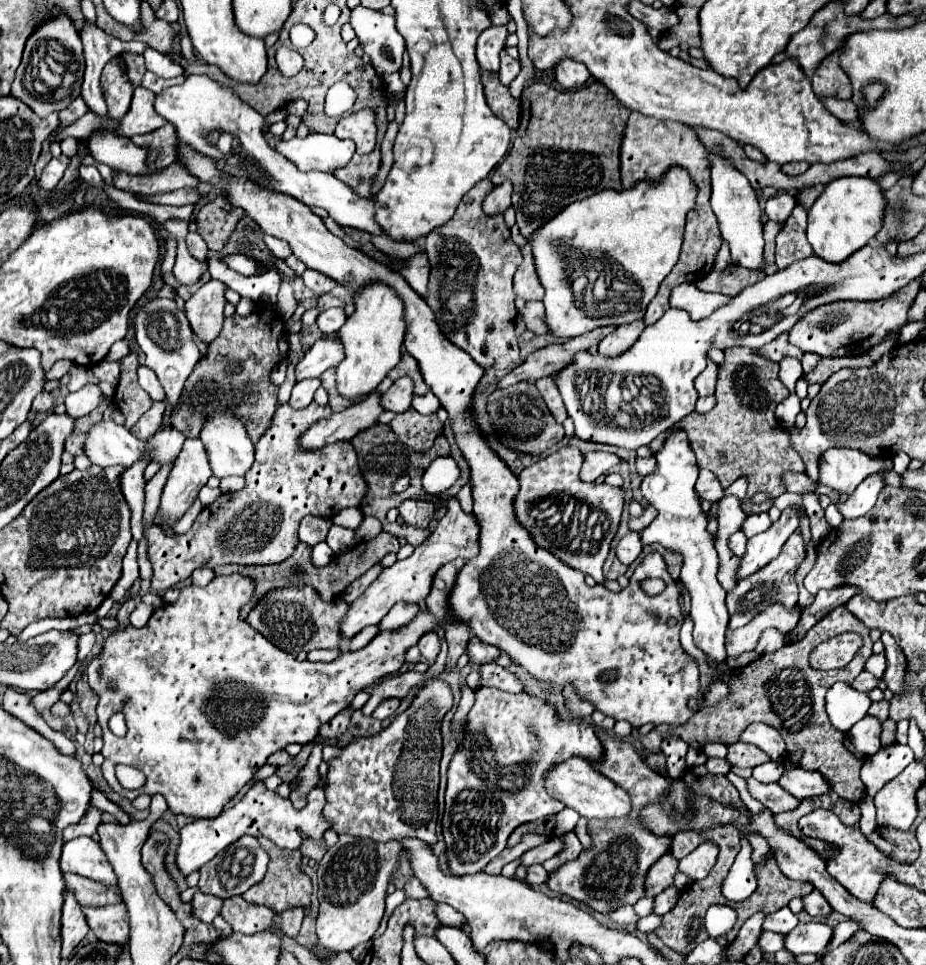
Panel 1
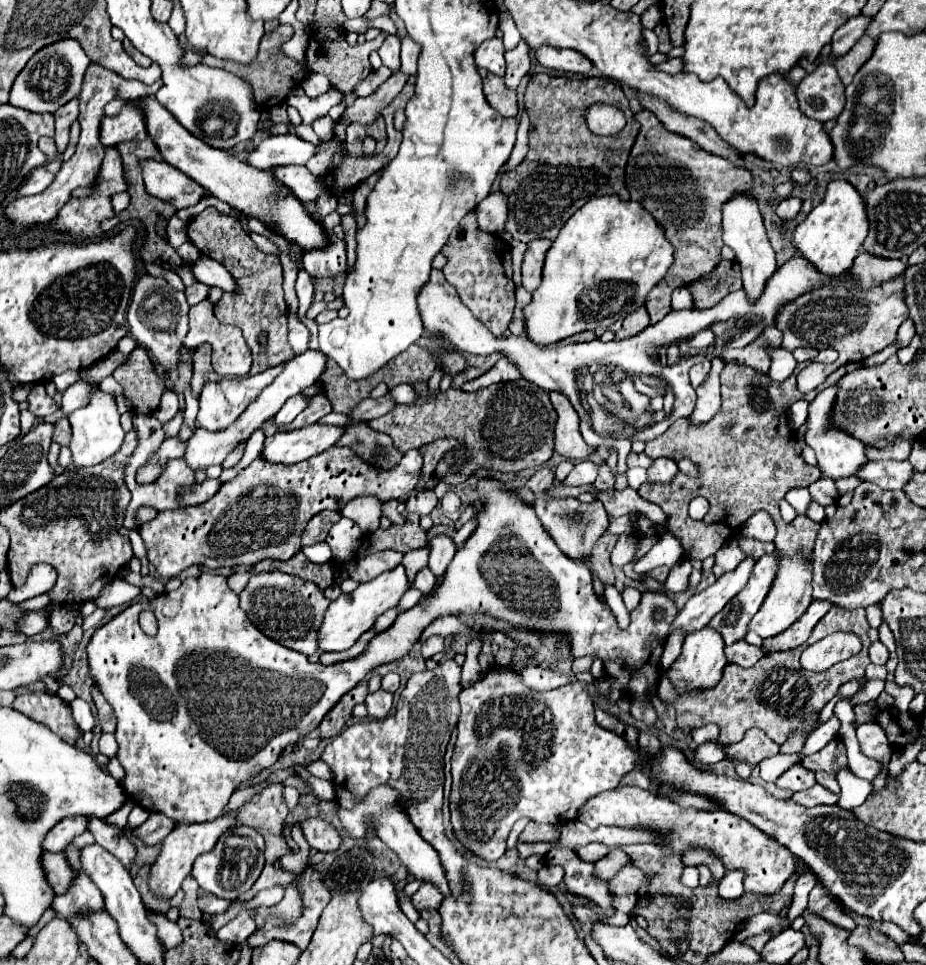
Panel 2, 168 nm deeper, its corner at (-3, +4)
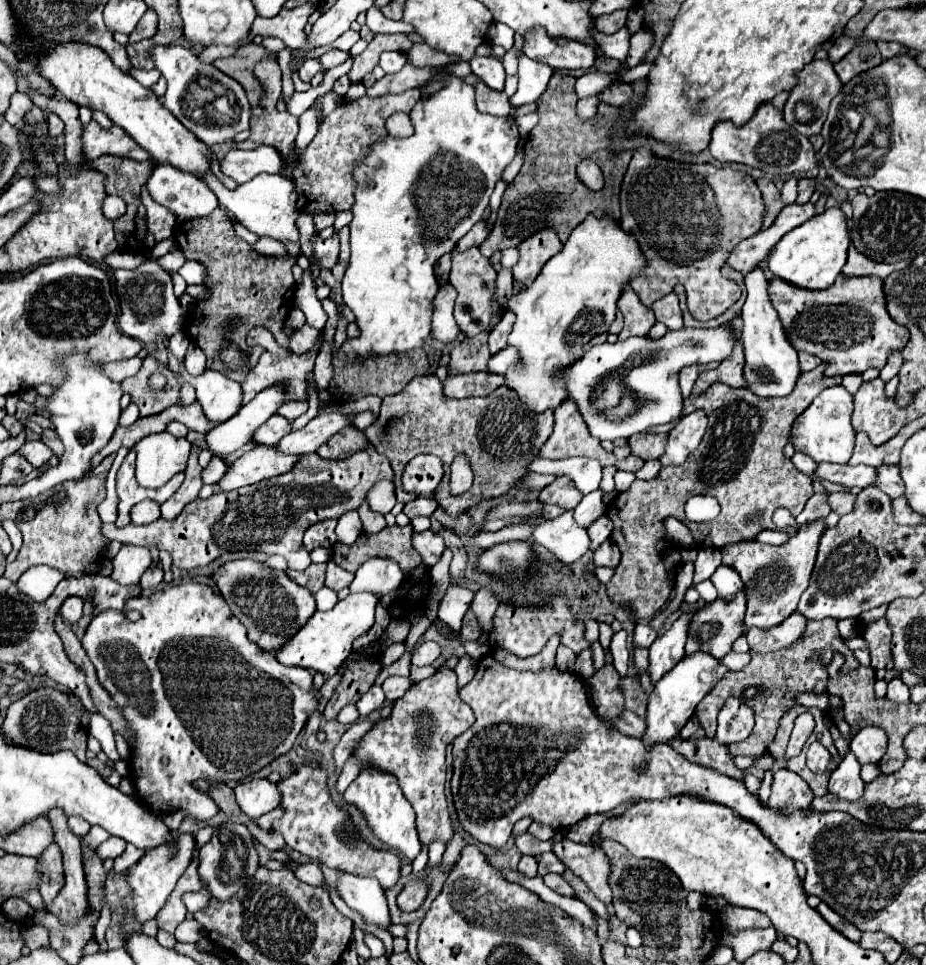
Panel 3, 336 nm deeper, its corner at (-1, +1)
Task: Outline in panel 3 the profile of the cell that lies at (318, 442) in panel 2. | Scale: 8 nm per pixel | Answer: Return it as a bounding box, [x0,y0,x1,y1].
[214,446,298,494]

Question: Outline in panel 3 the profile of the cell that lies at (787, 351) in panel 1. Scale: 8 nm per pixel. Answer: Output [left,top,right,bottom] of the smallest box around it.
[690,342,746,396]

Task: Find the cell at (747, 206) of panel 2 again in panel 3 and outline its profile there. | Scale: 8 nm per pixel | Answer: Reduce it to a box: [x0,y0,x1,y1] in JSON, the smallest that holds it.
[740,268,802,398]

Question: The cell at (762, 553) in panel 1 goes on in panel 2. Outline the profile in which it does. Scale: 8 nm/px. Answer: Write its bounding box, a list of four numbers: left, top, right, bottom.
[672,555,756,633]

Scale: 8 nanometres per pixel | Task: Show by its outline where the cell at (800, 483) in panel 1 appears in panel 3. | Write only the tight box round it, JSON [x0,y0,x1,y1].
[828,492,856,516]

